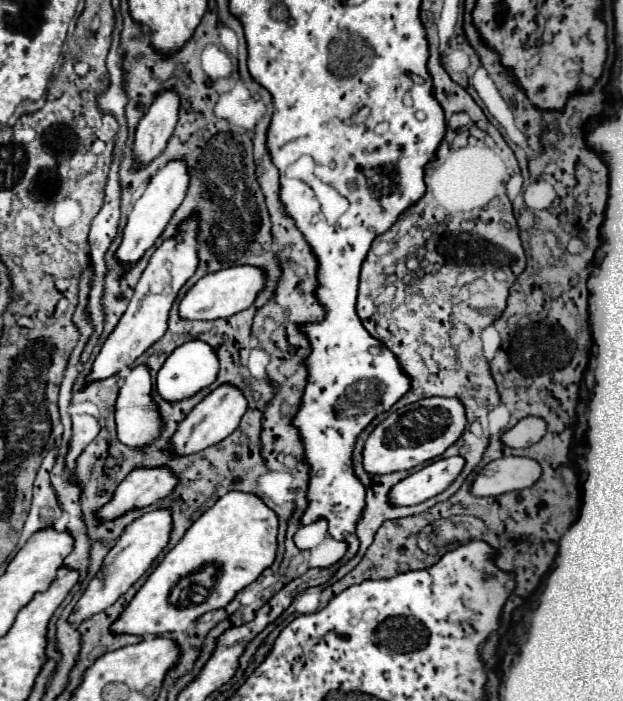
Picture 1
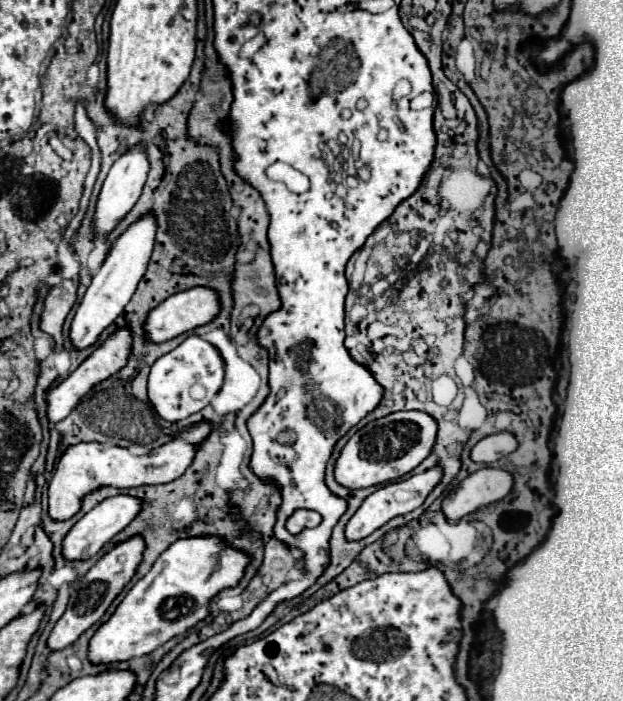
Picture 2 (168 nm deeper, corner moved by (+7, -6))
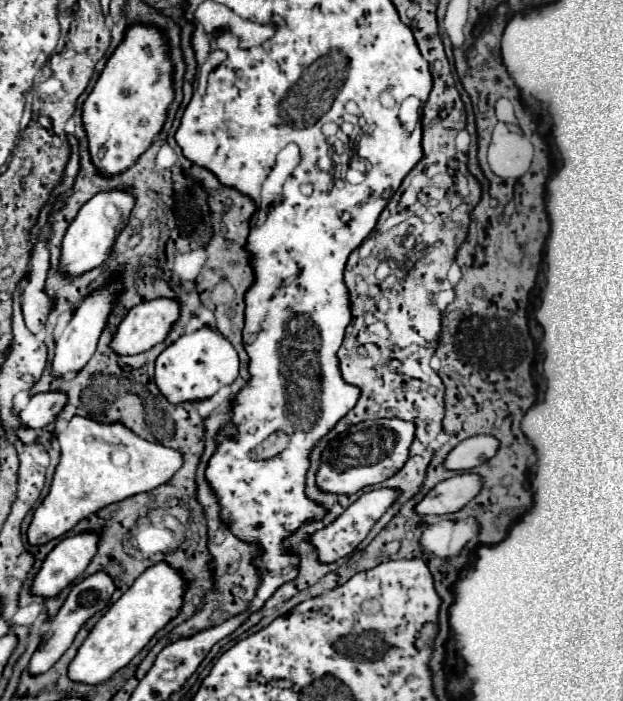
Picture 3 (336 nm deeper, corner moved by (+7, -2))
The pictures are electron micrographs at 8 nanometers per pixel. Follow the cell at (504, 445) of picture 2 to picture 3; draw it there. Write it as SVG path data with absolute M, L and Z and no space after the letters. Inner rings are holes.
M471 436L459 442L443 460L443 468L465 472L495 456L499 440L493 436Z

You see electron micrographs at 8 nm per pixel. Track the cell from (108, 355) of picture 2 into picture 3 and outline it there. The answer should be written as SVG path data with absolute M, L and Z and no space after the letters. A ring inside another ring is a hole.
M45 392L45 394L31 396L29 404L19 412L21 426L41 430L43 426L55 420L55 416L61 412L65 402L67 396L61 392Z

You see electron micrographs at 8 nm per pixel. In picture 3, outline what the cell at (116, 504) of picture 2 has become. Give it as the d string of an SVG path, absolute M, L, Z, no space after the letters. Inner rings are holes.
M81 534L61 540L45 558L41 570L33 578L31 594L39 598L57 598L75 582L97 554L97 534Z

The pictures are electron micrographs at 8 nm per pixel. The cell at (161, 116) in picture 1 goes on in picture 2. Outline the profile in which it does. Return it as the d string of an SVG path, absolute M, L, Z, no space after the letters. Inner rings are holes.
M139 142L137 146L133 146L131 150L127 150L109 170L107 174L107 180L101 188L101 194L99 194L99 200L97 200L97 212L95 212L95 234L97 238L103 238L107 232L111 232L117 222L133 208L133 204L137 202L141 190L143 190L143 184L145 184L145 178L149 174L149 156L147 156L147 150L145 150L145 142Z

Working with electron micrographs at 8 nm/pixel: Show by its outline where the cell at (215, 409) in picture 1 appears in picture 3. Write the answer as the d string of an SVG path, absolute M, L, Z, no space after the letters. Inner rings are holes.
M73 416L69 424L57 434L61 446L59 466L53 476L51 490L41 506L35 510L27 530L31 546L43 546L55 538L61 538L73 526L97 514L103 506L121 502L129 496L149 492L165 482L181 468L183 458L177 450L161 444L151 444L139 438L133 430L123 432L123 424L103 424L91 418Z

